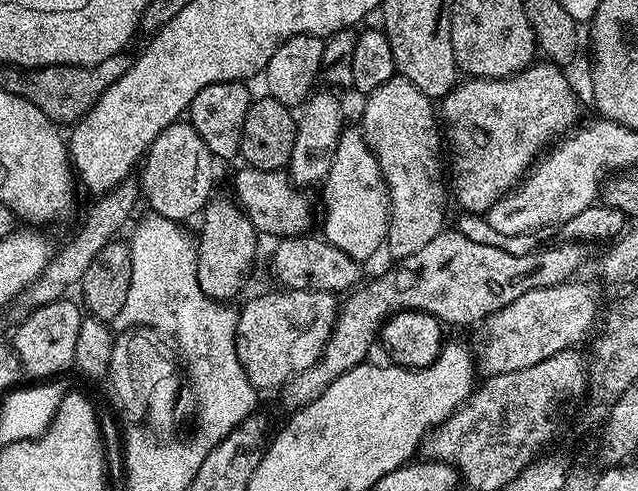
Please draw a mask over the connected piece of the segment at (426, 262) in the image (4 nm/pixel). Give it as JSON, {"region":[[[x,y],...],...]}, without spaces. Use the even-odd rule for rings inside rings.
{"region":[[[444,229],[429,244],[392,265],[392,270],[385,271],[372,282],[364,281],[344,297],[347,299],[342,299],[323,354],[312,367],[283,383],[284,408],[287,412],[294,412],[307,406],[317,400],[317,396],[337,380],[337,376],[364,361],[370,355],[367,353],[371,345],[374,342],[376,345],[384,322],[398,310],[420,310],[432,314],[440,324],[448,327],[471,326],[474,322],[482,323],[490,314],[505,308],[505,304],[513,304],[517,296],[533,288],[572,281],[587,258],[588,247],[581,242],[560,241],[558,245],[548,250],[540,248],[525,256],[512,256],[510,252],[501,252],[501,248],[477,244],[458,229]]]}

